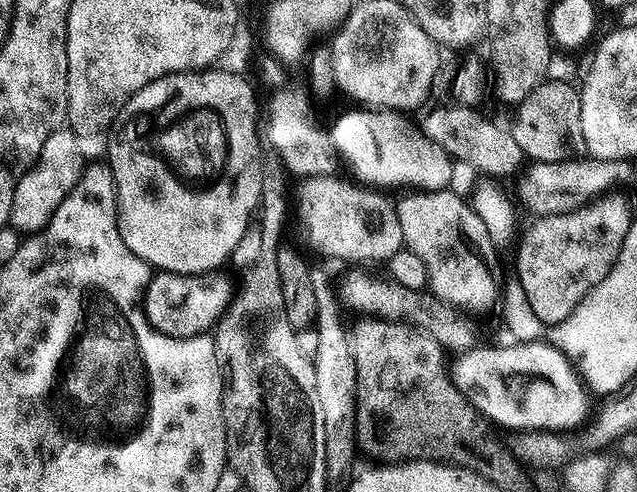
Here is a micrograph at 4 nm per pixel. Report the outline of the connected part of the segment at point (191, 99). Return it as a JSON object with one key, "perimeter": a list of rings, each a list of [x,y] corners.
{"perimeter":[[[204,69],[202,71],[179,71],[176,75],[163,75],[157,81],[153,81],[149,85],[145,85],[145,89],[141,89],[136,93],[128,103],[119,110],[119,116],[115,118],[115,122],[109,128],[107,139],[107,156],[106,162],[109,164],[113,177],[115,178],[115,201],[119,213],[119,232],[125,241],[125,245],[129,245],[129,249],[139,259],[145,262],[153,269],[159,271],[172,271],[177,275],[191,275],[194,277],[203,277],[208,273],[206,271],[215,271],[222,263],[226,264],[231,258],[231,254],[237,249],[239,242],[245,237],[248,227],[252,226],[253,220],[256,218],[257,212],[261,207],[263,198],[263,157],[261,154],[261,146],[259,147],[259,139],[261,143],[261,107],[255,104],[255,91],[250,78],[242,75],[234,75],[233,73],[225,73],[218,69]]]}

